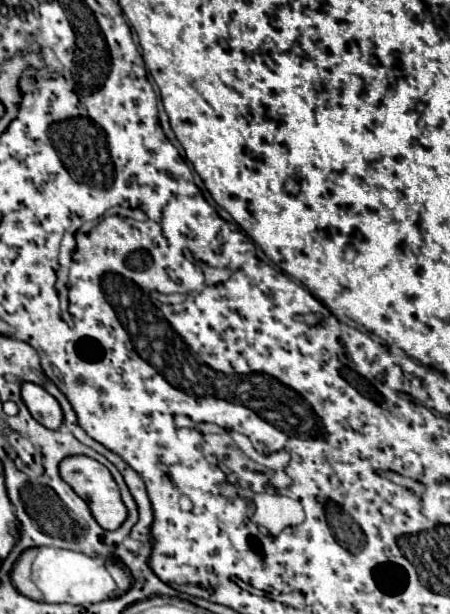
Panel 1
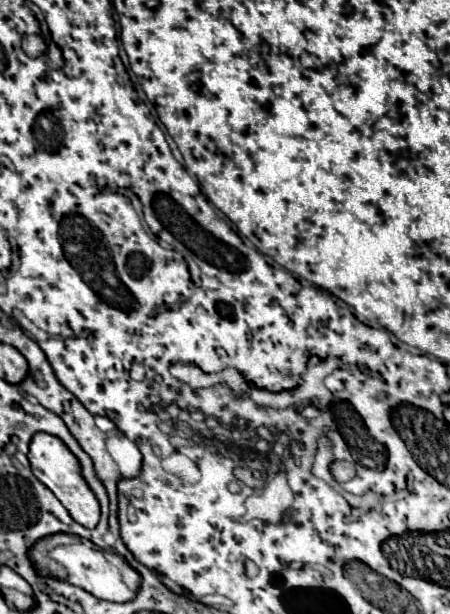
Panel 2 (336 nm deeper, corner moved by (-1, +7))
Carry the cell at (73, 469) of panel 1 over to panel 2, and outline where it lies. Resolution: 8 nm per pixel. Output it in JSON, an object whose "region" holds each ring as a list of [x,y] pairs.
{"region":[[[36,433],[30,443],[28,459],[32,465],[32,473],[60,499],[60,503],[68,509],[72,519],[84,525],[86,529],[94,529],[100,521],[100,503],[88,487],[88,483],[84,481],[80,473],[80,461],[76,459],[76,455],[58,437],[52,437],[48,433]]]}

